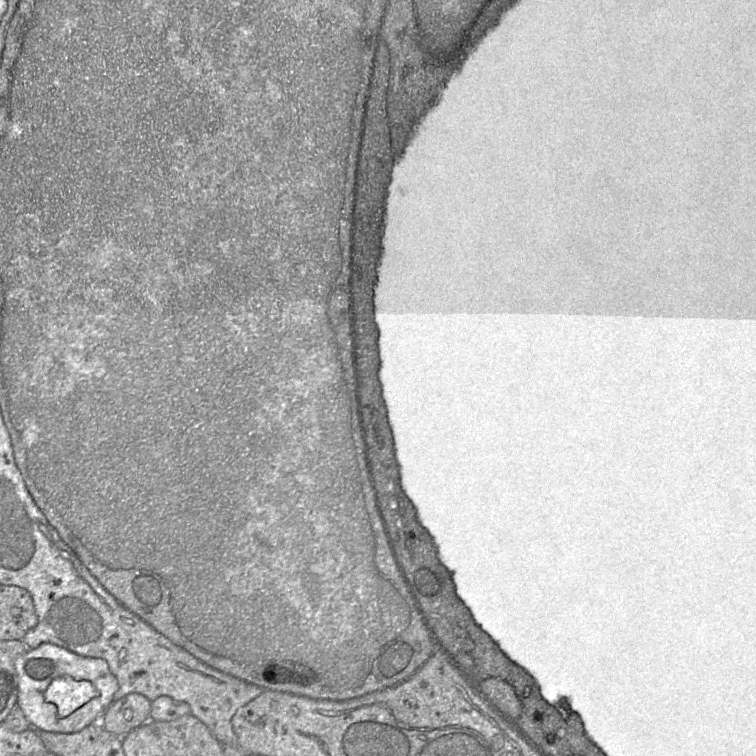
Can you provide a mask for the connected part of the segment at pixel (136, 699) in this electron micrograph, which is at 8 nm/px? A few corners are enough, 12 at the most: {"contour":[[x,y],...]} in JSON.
{"contour":[[131,693],[99,723],[123,737],[150,721],[151,701]]}

